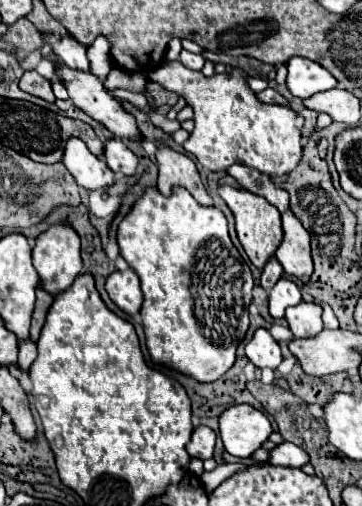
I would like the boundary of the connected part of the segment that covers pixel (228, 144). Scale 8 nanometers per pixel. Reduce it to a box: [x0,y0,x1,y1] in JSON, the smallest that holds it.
[149,61,303,175]

